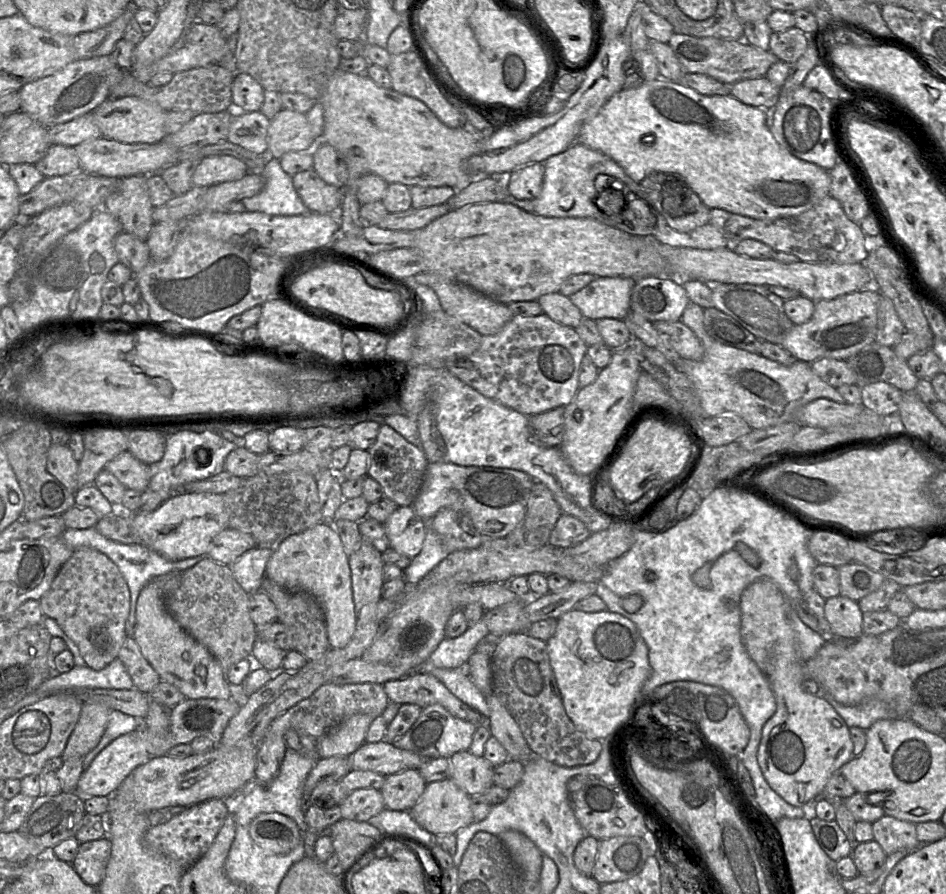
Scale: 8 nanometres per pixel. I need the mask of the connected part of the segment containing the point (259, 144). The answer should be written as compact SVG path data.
M261 112L232 113L227 141L256 154L267 151L267 133L270 121Z

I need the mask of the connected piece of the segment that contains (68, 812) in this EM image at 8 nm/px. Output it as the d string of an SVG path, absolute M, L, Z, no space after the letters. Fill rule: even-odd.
M62 791L56 795L42 793L35 798L33 805L26 814L19 833L29 842L51 851L61 841L75 837L86 815L84 798L76 792Z

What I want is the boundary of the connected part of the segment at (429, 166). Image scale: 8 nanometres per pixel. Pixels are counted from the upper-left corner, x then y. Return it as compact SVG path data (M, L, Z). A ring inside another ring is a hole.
M337 70L329 79L320 102L324 109L324 130L320 141L330 144L338 152L347 168L347 182L343 200L338 210L340 233L356 236L363 227L359 216L360 203L357 198L357 181L365 174L376 174L388 184L401 183L407 187L449 186L459 190L471 175L465 170L465 161L483 150L483 140L493 133L450 128L422 101L378 86L366 74L352 74Z

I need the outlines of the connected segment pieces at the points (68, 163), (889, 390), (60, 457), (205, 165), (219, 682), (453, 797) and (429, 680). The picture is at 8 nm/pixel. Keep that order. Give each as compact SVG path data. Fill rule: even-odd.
M51 145L45 156L35 163L35 168L44 178L71 174L80 169L74 147Z
M876 382L861 388L864 408L880 415L887 416L898 412L903 392L886 382Z
M51 444L47 453L47 470L71 493L79 489L77 481L78 464L67 445Z
M206 156L201 159L192 175L192 187L211 187L240 180L248 172L246 164L233 156Z
M174 571L157 576L142 588L136 603L133 639L161 681L175 686L186 699L228 700L231 697L230 684L220 662L205 646L184 631L166 609L164 596L178 588L181 572Z
M449 777L427 783L423 794L409 813L432 835L455 834L474 822L470 796Z
M415 671L401 679L383 684L389 702L396 704L416 704L421 708L439 704L451 715L476 726L490 726L490 719L454 696L435 676Z

